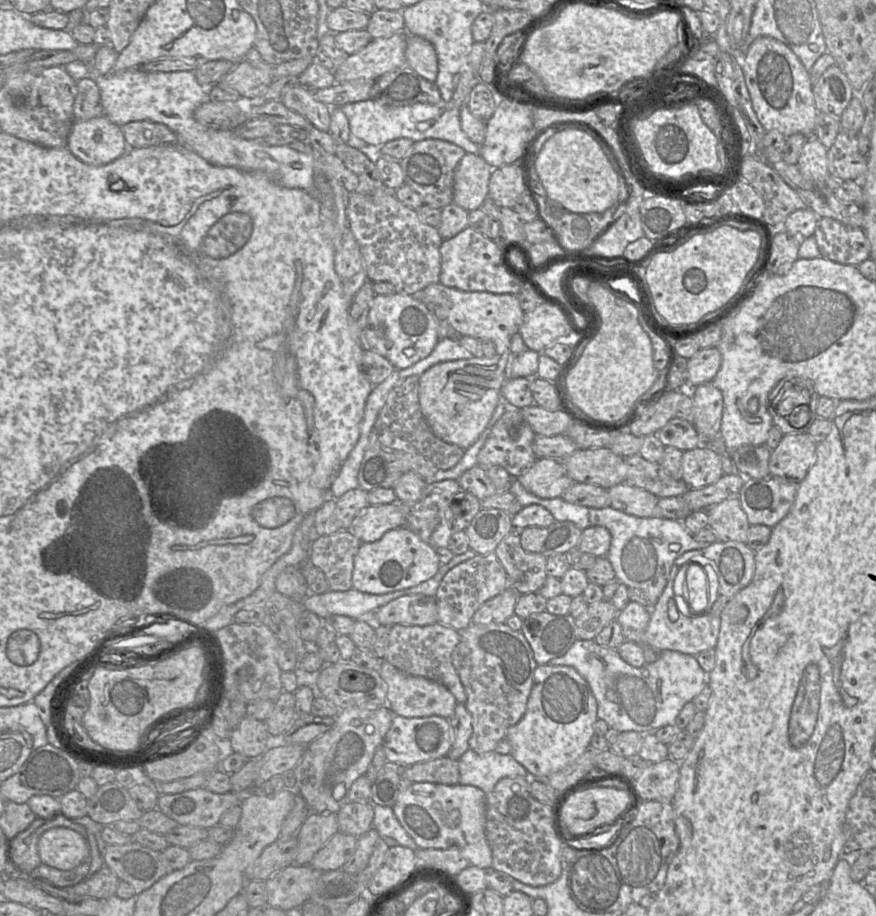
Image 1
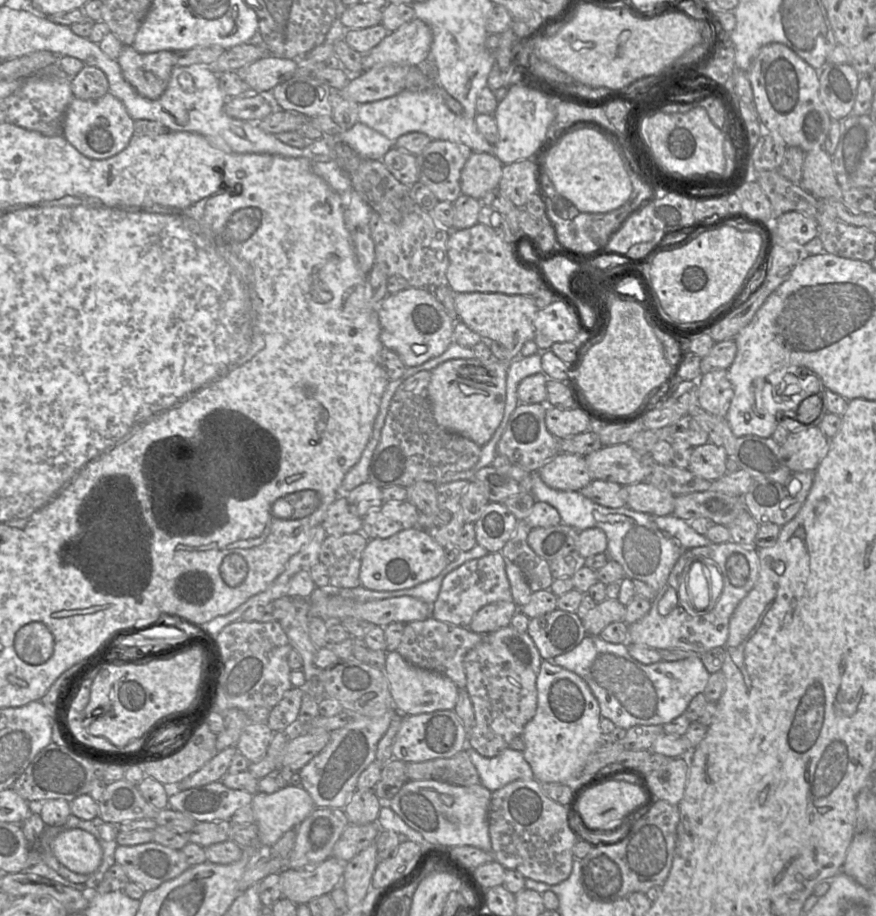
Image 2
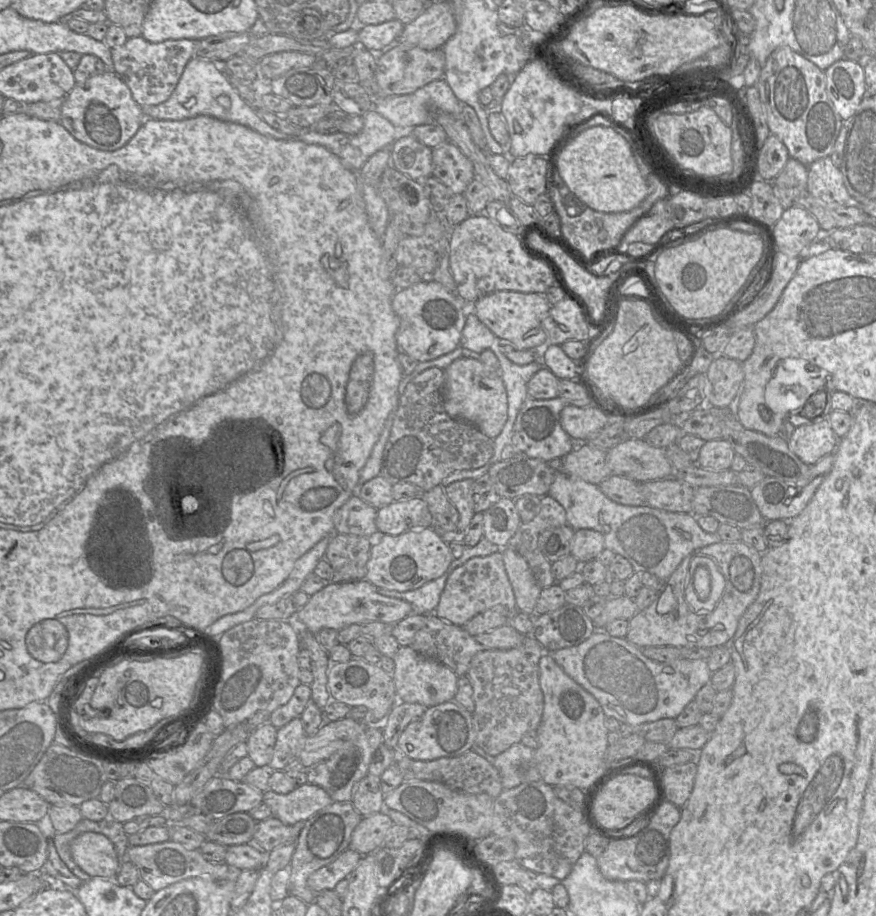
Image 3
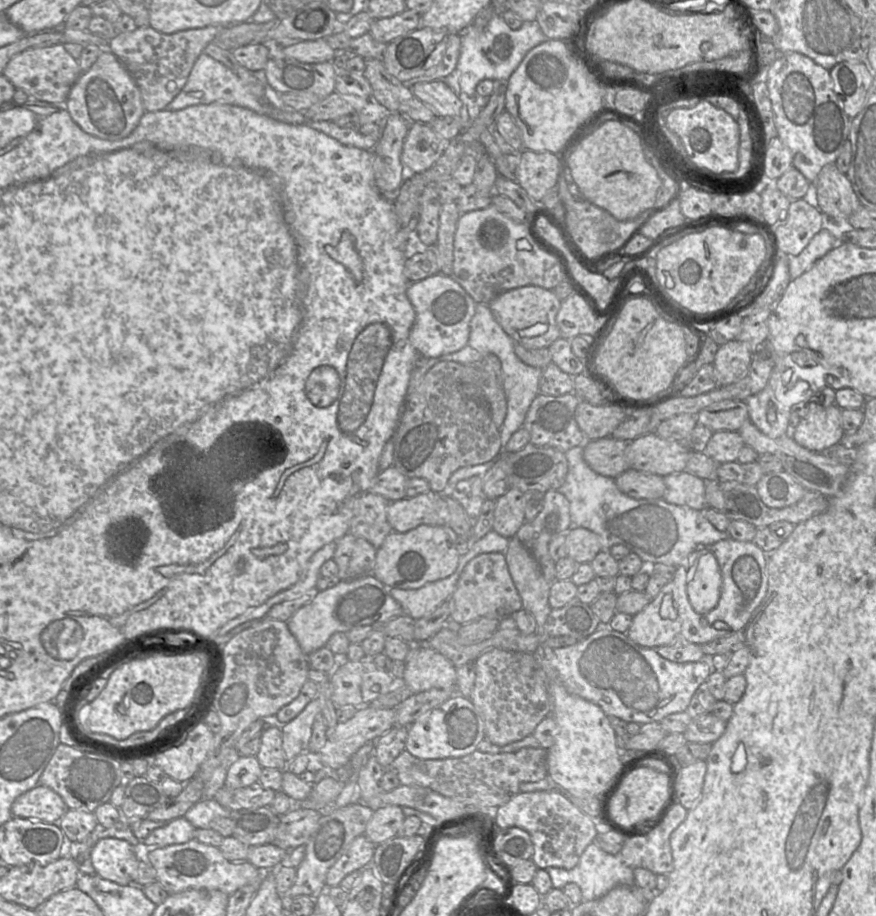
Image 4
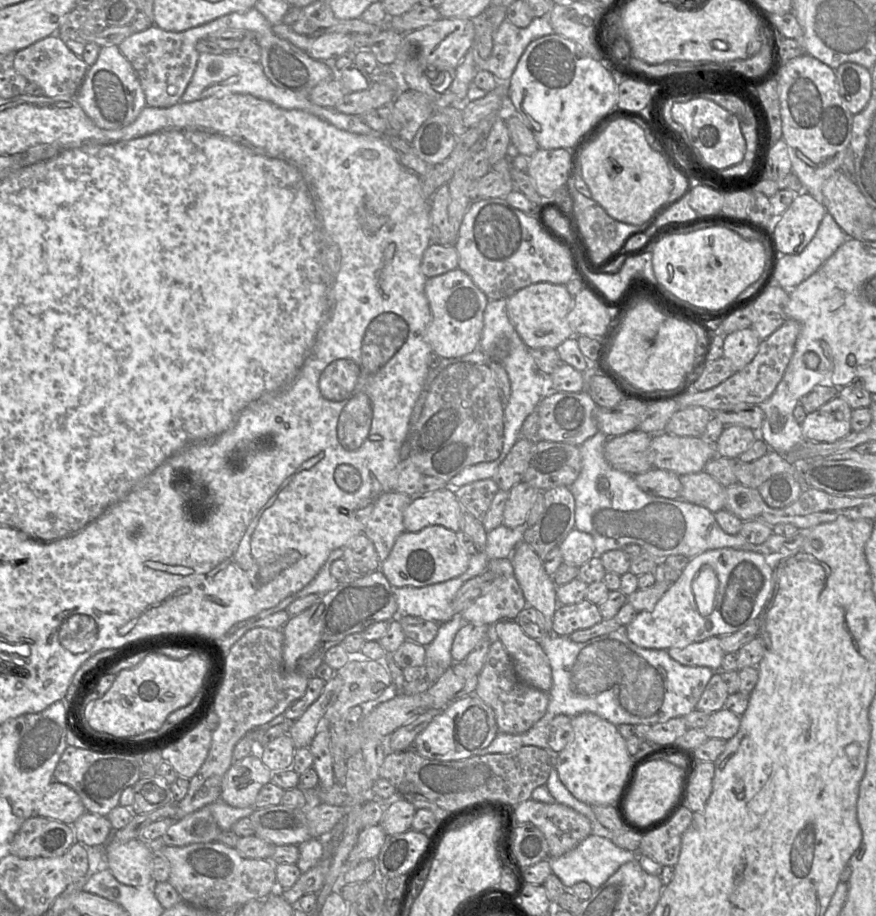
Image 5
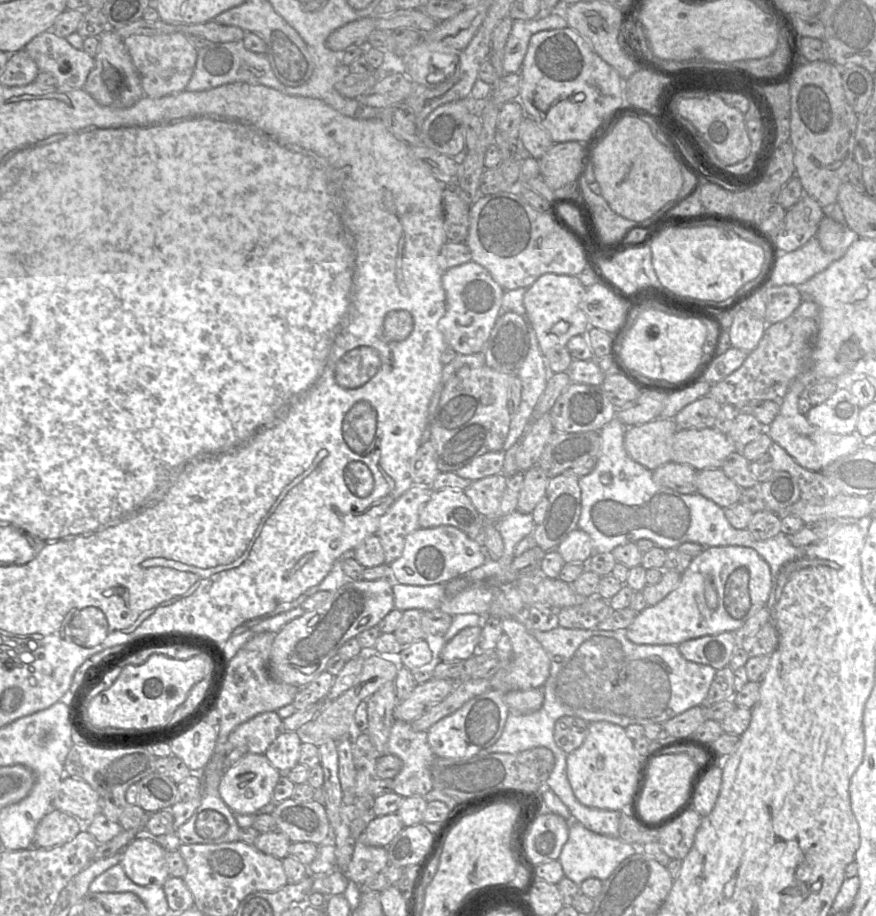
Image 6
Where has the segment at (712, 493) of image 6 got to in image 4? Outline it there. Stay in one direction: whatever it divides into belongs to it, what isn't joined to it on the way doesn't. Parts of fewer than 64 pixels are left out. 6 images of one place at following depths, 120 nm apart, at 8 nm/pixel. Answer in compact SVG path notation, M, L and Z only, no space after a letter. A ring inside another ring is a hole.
M686 471L663 477L666 490L663 499L671 504L702 511L708 507L705 497L706 481Z

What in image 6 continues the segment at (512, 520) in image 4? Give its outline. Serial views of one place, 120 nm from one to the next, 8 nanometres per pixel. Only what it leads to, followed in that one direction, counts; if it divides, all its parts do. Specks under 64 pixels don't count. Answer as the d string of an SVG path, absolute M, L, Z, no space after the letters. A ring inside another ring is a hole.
M534 465L526 471L516 510L524 514L532 513L541 498L546 495L549 479L538 465Z

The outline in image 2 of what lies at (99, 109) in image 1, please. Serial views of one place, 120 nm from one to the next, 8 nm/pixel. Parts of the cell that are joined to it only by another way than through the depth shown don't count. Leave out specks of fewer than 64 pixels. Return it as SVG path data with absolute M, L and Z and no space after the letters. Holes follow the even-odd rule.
M84 65L80 72L71 79L71 88L75 98L95 100L108 93L109 84L101 69Z

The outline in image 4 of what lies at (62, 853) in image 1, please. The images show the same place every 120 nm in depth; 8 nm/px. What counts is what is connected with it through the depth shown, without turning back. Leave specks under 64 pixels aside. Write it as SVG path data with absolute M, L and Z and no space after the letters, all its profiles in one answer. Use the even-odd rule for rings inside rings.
M100 839L92 848L90 859L98 876L120 885L134 885L139 859L127 841Z

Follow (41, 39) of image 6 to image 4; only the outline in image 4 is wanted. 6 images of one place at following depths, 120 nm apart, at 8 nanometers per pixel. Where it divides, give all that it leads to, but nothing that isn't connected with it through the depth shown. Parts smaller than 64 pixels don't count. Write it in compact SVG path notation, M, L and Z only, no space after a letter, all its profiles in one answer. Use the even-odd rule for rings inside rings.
M59 43L48 47L27 49L14 56L2 74L15 86L37 101L63 105L81 75L79 61Z

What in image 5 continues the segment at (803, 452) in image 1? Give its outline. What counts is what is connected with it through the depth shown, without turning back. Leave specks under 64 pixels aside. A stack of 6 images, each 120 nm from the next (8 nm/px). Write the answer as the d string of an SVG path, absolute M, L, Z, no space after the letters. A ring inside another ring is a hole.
M836 396L817 410L806 415L801 423L804 439L816 442L834 442L851 431L852 408Z

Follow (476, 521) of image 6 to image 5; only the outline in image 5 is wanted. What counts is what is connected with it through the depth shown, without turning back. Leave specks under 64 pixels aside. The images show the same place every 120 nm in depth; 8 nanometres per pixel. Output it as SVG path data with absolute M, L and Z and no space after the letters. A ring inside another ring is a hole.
M453 488L412 497L403 514L406 532L418 532L428 526L441 525L457 533L461 531L463 508Z

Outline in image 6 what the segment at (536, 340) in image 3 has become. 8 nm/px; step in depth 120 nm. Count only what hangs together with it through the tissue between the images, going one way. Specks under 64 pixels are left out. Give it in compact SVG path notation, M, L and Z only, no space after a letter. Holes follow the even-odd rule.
M543 274L526 289L523 305L525 317L533 327L541 354L545 356L554 347L565 347L570 338L586 335L590 328L580 303L586 293L577 276Z

